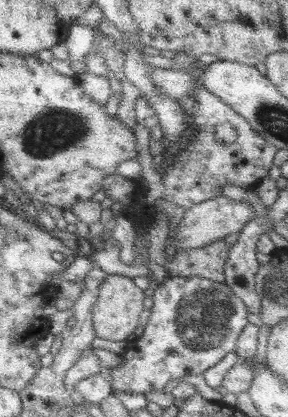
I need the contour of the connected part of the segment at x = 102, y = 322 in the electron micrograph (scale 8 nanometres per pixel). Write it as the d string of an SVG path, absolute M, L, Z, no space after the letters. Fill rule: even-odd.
M110 275L101 288L98 304L95 306L95 327L97 336L106 340L129 342L140 326L144 312L146 292L128 276Z

